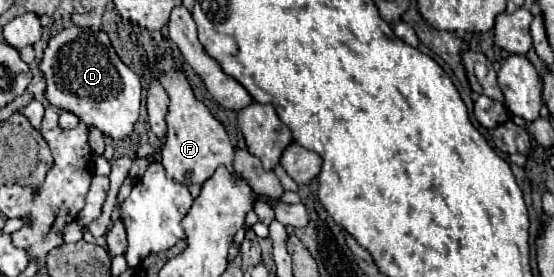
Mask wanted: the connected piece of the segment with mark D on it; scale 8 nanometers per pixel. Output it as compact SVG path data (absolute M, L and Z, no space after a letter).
M80 26L62 30L48 42L40 68L48 82L46 100L52 106L76 114L88 128L98 128L102 134L110 136L112 140L124 140L134 132L134 124L138 122L140 102L142 102L140 78L118 58L104 32L92 32L90 28L80 28Z

